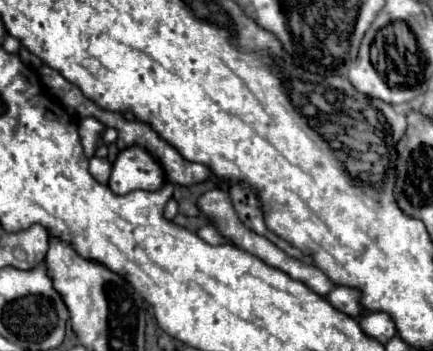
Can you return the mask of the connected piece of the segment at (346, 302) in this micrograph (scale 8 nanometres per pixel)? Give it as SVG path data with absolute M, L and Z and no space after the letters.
M334 287L330 293L328 293L328 301L342 313L350 315L350 317L358 317L360 313L360 295L362 291L360 289L354 289L354 287Z

